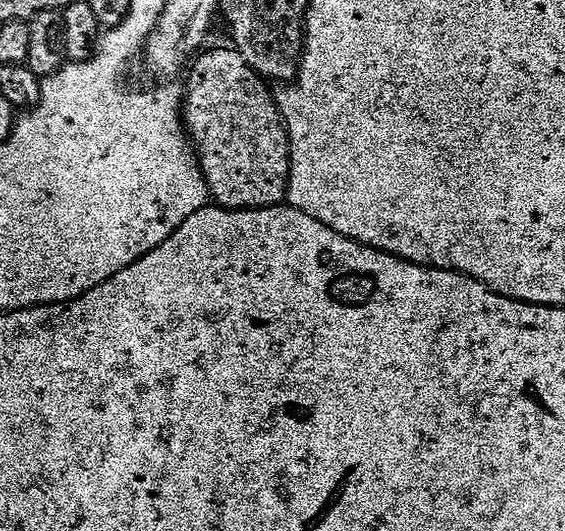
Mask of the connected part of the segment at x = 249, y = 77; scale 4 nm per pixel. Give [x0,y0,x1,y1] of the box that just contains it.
[181,48,291,210]

